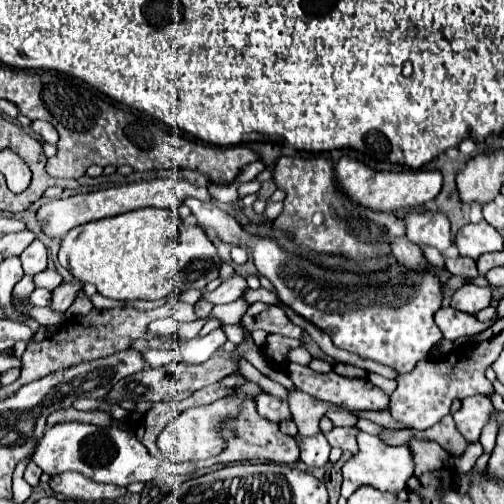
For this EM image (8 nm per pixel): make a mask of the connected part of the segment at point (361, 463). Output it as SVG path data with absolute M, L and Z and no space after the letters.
M356 432L358 440L358 452L344 464L342 468L342 496L348 498L356 488L362 484L372 484L378 490L384 492L400 492L406 488L408 478L414 474L414 462L412 462L412 452L408 446L384 446L378 436L366 434L366 432Z

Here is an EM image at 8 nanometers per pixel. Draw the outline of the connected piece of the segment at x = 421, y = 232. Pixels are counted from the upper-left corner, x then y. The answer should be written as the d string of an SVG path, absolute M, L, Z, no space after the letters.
M428 208L424 212L406 212L406 236L414 244L430 244L444 252L450 248L450 220L438 208Z

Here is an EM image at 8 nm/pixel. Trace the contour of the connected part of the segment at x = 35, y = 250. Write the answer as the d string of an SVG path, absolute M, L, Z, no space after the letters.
M34 240L24 252L22 252L22 268L26 274L34 276L42 270L46 270L46 262L48 262L48 250L40 240Z

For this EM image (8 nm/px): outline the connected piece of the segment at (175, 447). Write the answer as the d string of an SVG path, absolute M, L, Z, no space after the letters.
M248 382L238 388L236 396L230 396L228 400L218 400L216 404L204 406L204 408L190 408L188 412L182 412L174 422L168 424L168 430L164 430L158 436L158 446L162 454L172 462L186 462L186 460L204 460L210 456L216 456L224 448L224 438L218 434L218 426L226 418L234 418L236 412L240 412L240 400L244 396L256 398L262 392L262 388L254 382Z

